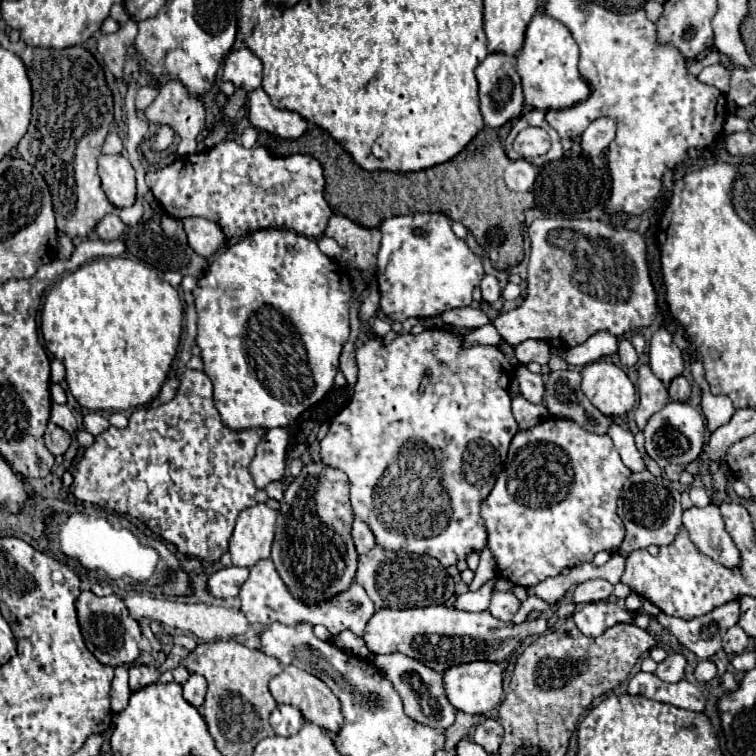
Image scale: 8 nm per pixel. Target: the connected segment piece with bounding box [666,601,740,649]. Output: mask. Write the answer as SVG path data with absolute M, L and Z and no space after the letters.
M730 601L690 621L668 617L666 627L676 627L676 635L686 635L686 649L720 649L724 633L738 623L738 617L740 605Z

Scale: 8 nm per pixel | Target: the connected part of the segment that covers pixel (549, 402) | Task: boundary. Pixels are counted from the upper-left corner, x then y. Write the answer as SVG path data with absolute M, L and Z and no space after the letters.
M552 371L546 381L544 403L552 417L570 419L578 423L584 431L594 435L606 435L608 427L616 421L620 427L630 431L626 421L614 419L610 415L600 413L588 397L580 389L580 373L578 371Z

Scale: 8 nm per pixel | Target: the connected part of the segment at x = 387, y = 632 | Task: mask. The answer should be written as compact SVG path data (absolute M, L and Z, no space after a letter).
M432 605L424 609L400 609L400 611L378 609L368 619L362 639L374 655L400 651L412 659L420 659L424 665L442 673L456 663L470 663L472 659L504 661L512 651L520 647L524 637L542 635L544 631L546 631L546 619L542 617L536 621L524 621L522 625L512 625L492 617L488 611L468 613L446 605Z

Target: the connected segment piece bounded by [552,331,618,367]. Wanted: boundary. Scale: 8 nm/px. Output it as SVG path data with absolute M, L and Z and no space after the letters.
M598 331L588 341L584 341L578 347L572 347L572 349L564 349L564 351L552 349L554 355L558 355L566 363L578 365L578 367L594 363L604 355L614 355L616 351L618 351L618 339L608 331Z

